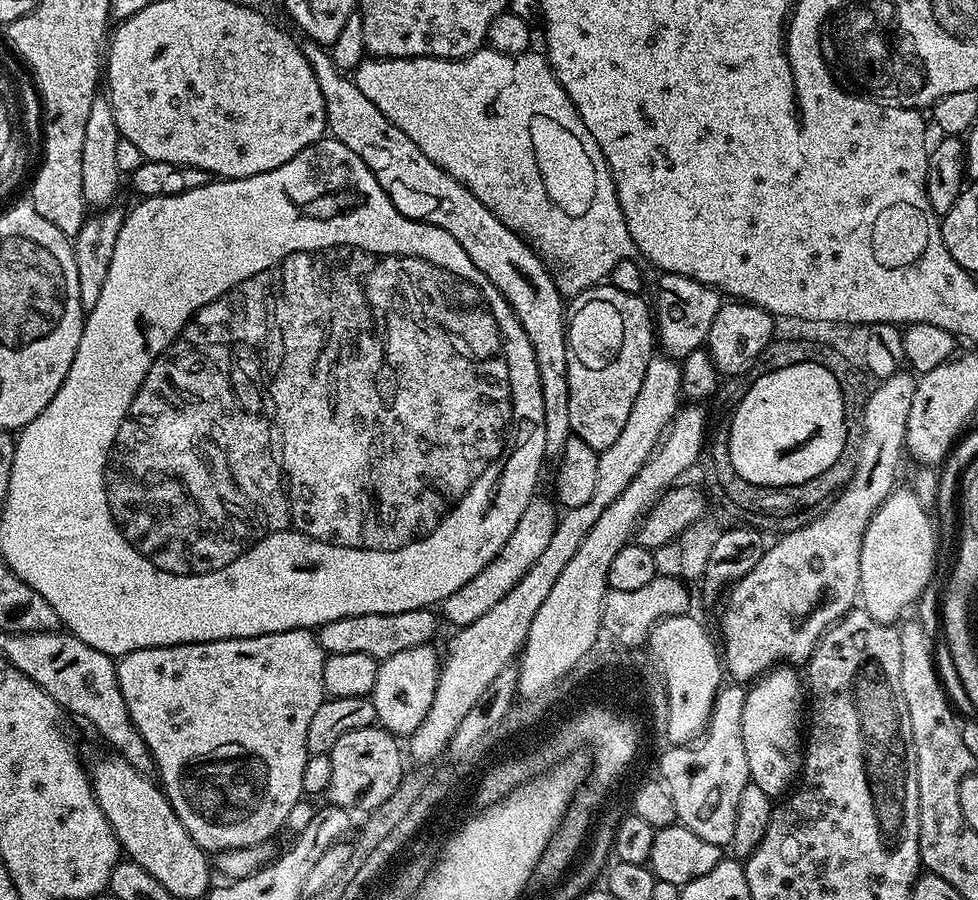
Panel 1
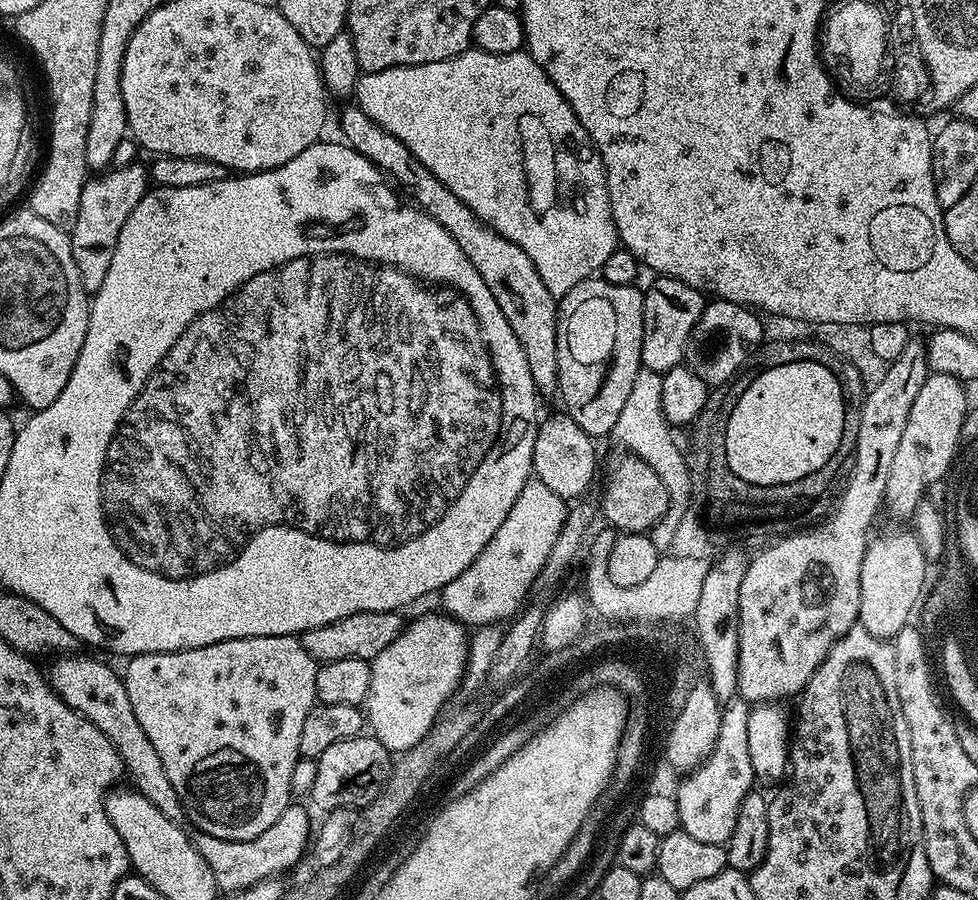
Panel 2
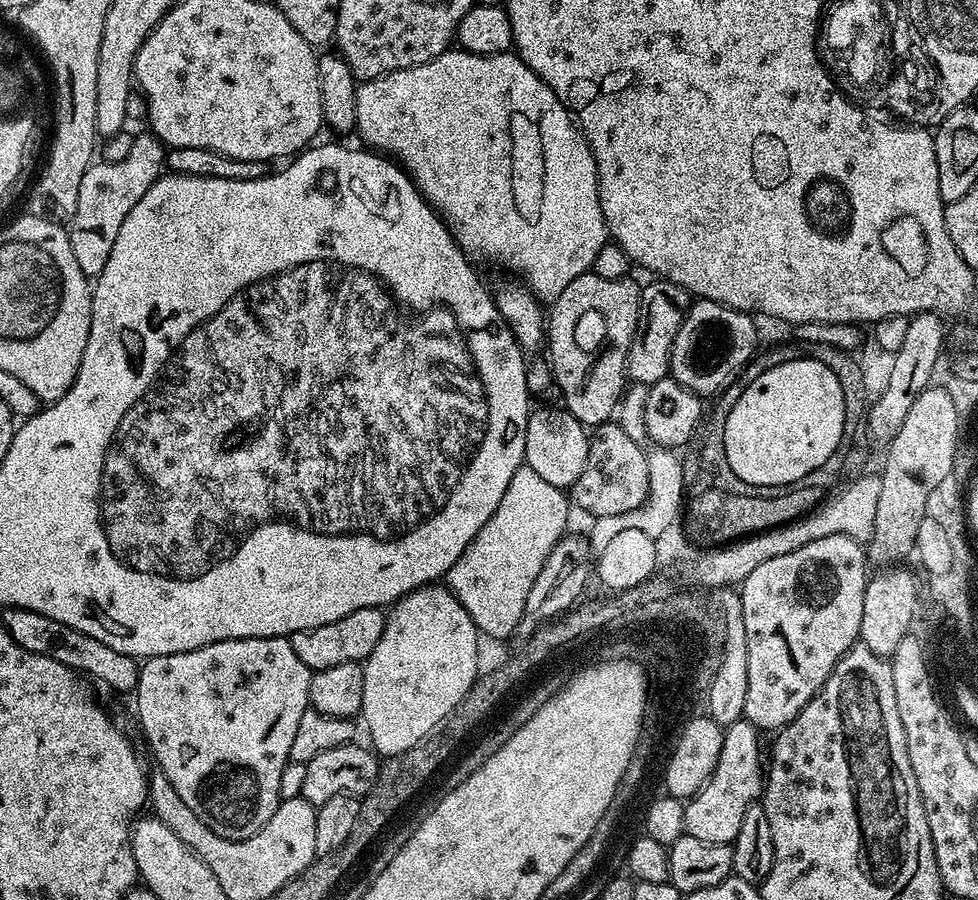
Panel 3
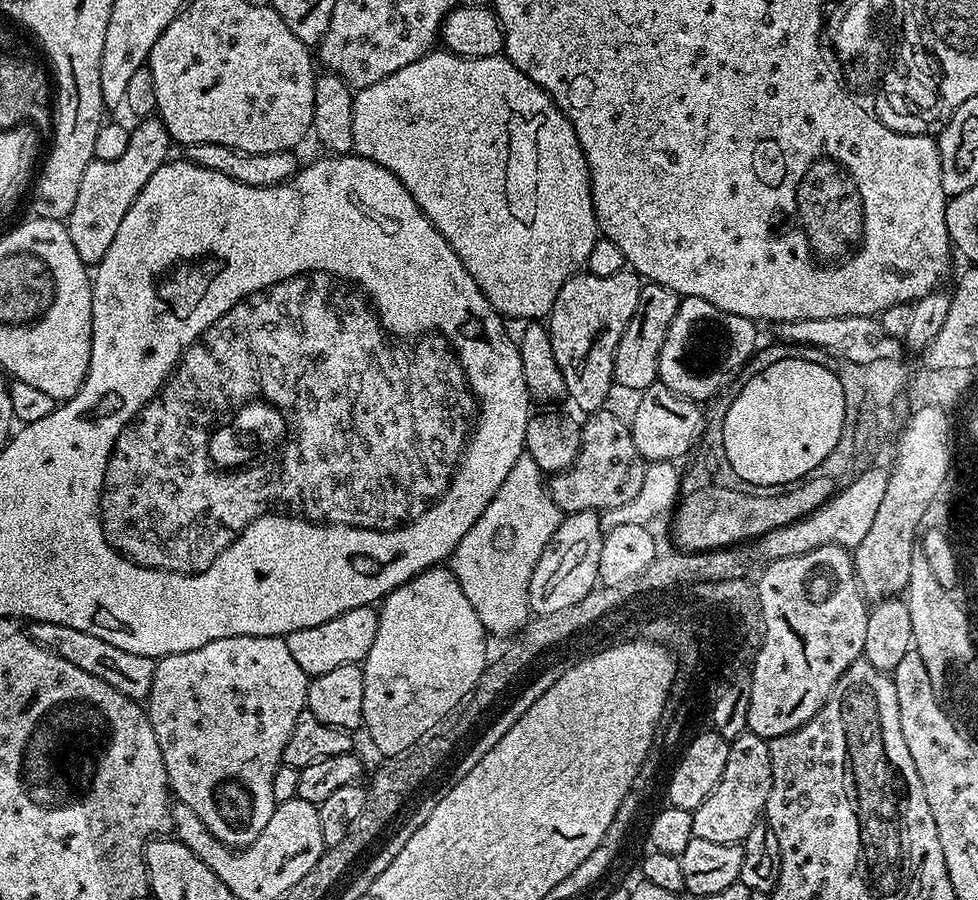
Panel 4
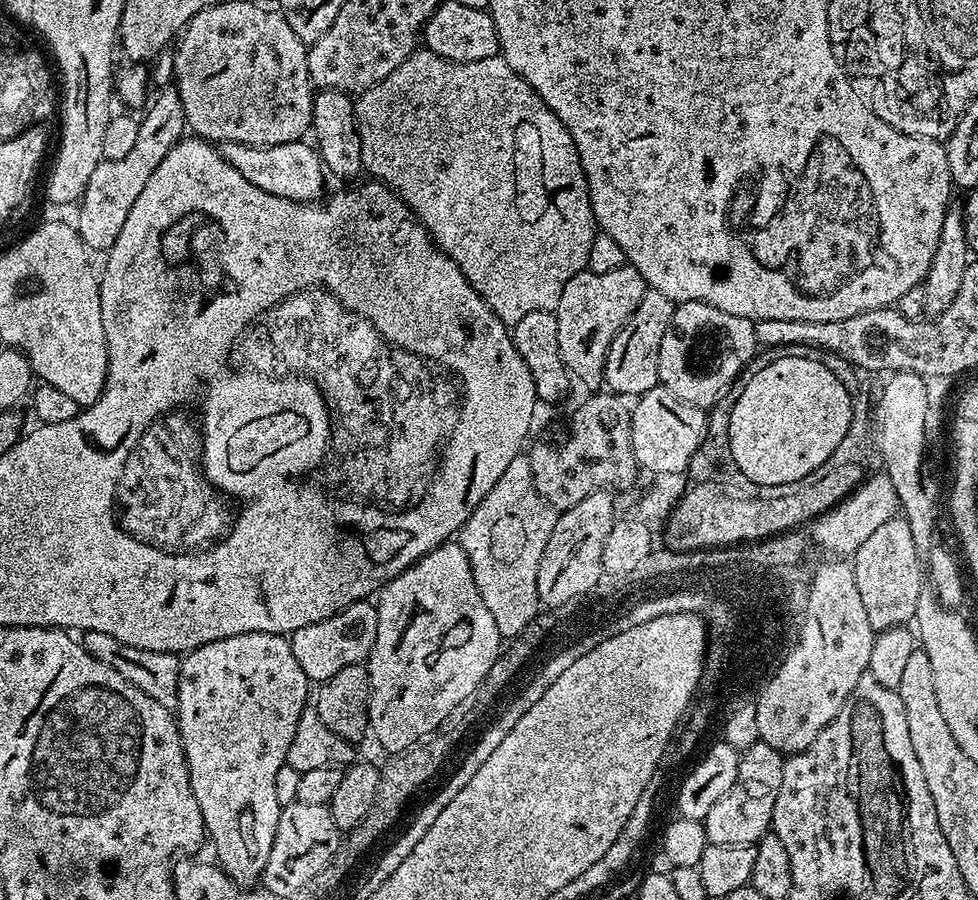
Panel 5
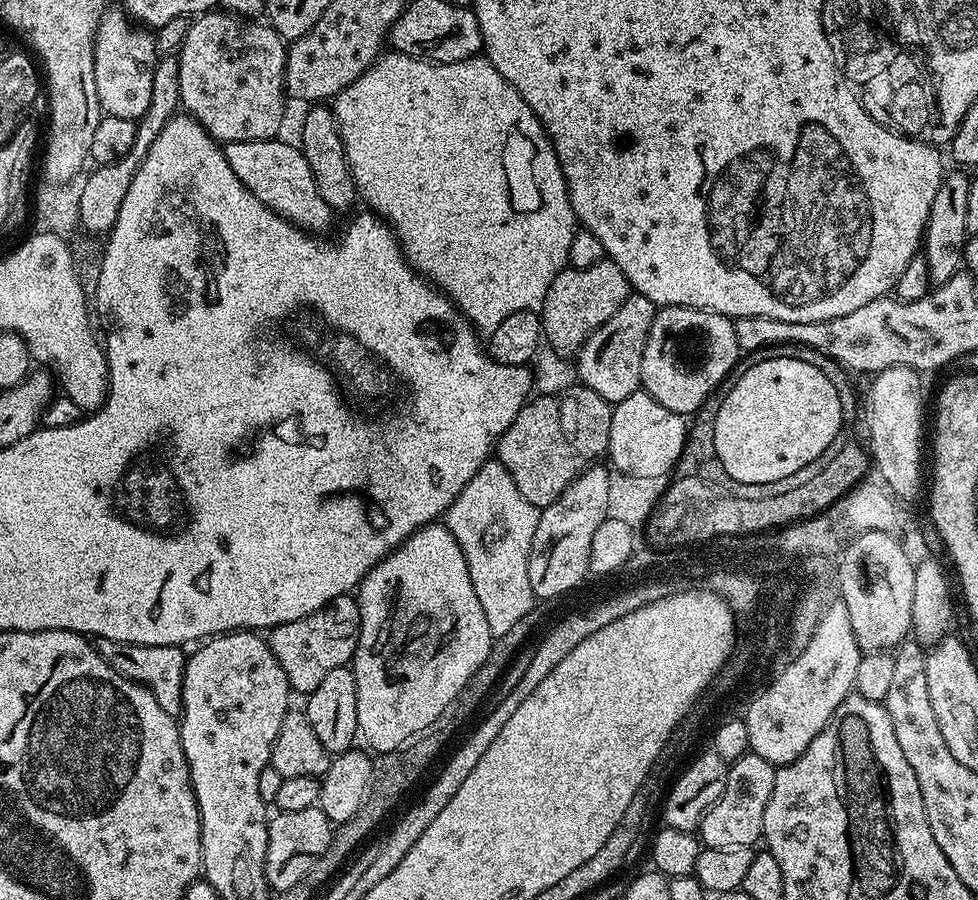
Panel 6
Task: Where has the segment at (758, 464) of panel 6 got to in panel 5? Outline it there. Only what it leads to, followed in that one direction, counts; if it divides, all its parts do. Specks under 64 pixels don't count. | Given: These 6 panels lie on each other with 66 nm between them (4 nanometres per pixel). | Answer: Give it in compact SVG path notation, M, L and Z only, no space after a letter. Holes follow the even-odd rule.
M802 354L798 358L770 360L765 368L747 377L749 380L740 397L731 401L726 433L728 452L745 481L756 484L794 482L831 461L838 442L842 442L852 428L852 407L843 379L837 373L835 376L822 360L811 360Z

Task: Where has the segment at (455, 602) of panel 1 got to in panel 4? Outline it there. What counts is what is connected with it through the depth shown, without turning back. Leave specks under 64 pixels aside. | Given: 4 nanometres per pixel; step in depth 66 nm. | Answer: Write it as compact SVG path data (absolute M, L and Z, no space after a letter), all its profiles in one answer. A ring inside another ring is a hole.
M527 452L519 453L502 485L499 486L494 497L466 535L460 539L459 545L452 555L456 579L462 586L466 598L470 599L471 606L478 614L485 631L493 637L495 637L494 635L506 636L510 633L513 635L527 623L530 616L529 580L532 577L533 568L562 519L562 513L554 506L543 477L542 480L540 477L542 477L542 471L534 458ZM470 559L474 560L475 564L466 565L466 560Z

